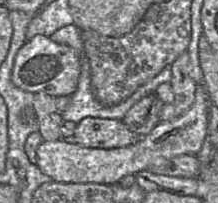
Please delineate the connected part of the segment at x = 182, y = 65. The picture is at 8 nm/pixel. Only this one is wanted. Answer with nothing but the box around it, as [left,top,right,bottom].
[161,51,197,122]

